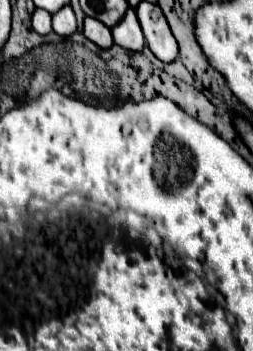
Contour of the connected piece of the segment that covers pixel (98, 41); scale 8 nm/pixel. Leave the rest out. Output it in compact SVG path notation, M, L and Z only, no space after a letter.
M85 17L85 31L83 35L93 41L97 47L101 49L109 49L113 45L113 37L111 37L111 29L105 27L101 21L97 19L91 19L91 17Z

